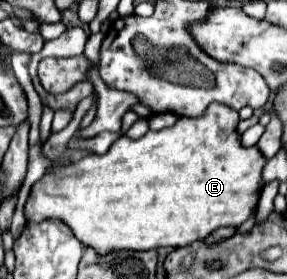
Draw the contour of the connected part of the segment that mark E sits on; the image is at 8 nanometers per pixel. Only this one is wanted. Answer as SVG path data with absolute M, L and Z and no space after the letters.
M211 104L207 108L207 114L201 118L179 118L175 126L171 128L163 128L159 132L147 132L143 138L139 140L131 140L127 136L121 136L107 154L89 154L79 162L73 162L69 166L63 168L55 168L51 174L45 174L31 190L27 206L25 206L25 216L27 220L33 222L41 222L47 218L59 218L63 220L73 234L83 242L83 246L91 246L95 248L99 254L107 254L111 250L151 250L151 248L161 248L161 246L171 246L171 248L179 248L179 246L187 246L195 240L203 240L205 236L209 236L215 228L219 226L239 226L245 220L249 220L253 216L253 210L259 204L259 194L265 186L261 172L263 166L267 164L267 158L259 152L257 146L249 146L245 148L241 144L241 134L237 132L237 122L239 122L239 114L223 104Z

